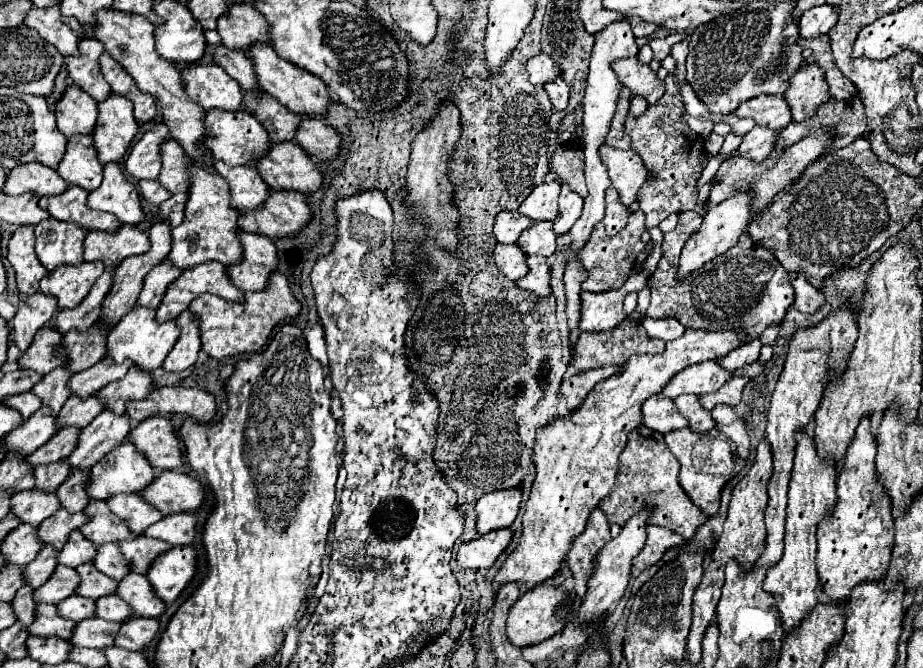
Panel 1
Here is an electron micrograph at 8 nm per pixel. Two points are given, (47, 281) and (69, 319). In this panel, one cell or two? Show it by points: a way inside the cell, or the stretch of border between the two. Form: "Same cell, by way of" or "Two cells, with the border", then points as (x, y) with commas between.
Two cells, with the border (58, 309), (76, 308), (85, 299), (85, 296), (89, 294), (93, 284), (107, 268)

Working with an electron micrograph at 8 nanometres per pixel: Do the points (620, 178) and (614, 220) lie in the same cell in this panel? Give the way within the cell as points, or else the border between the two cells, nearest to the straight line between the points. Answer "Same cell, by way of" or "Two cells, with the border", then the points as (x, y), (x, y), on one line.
Two cells, with the border (611, 187), (617, 190), (620, 201), (623, 204), (625, 204), (625, 206), (629, 207)

